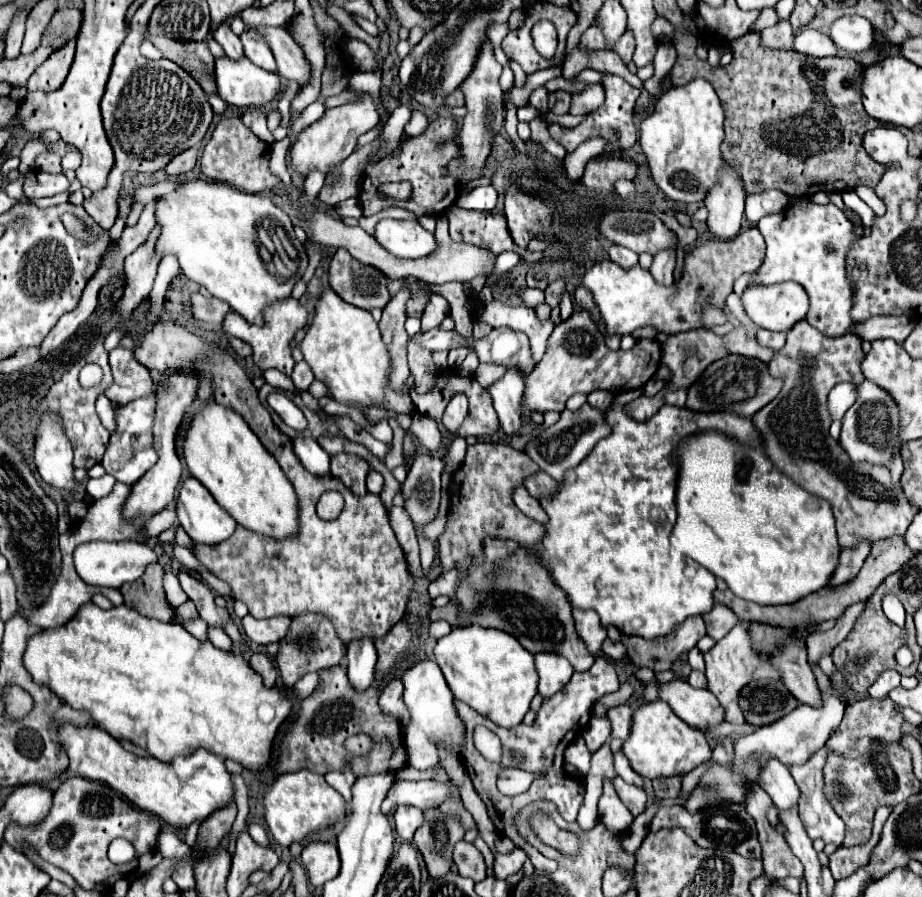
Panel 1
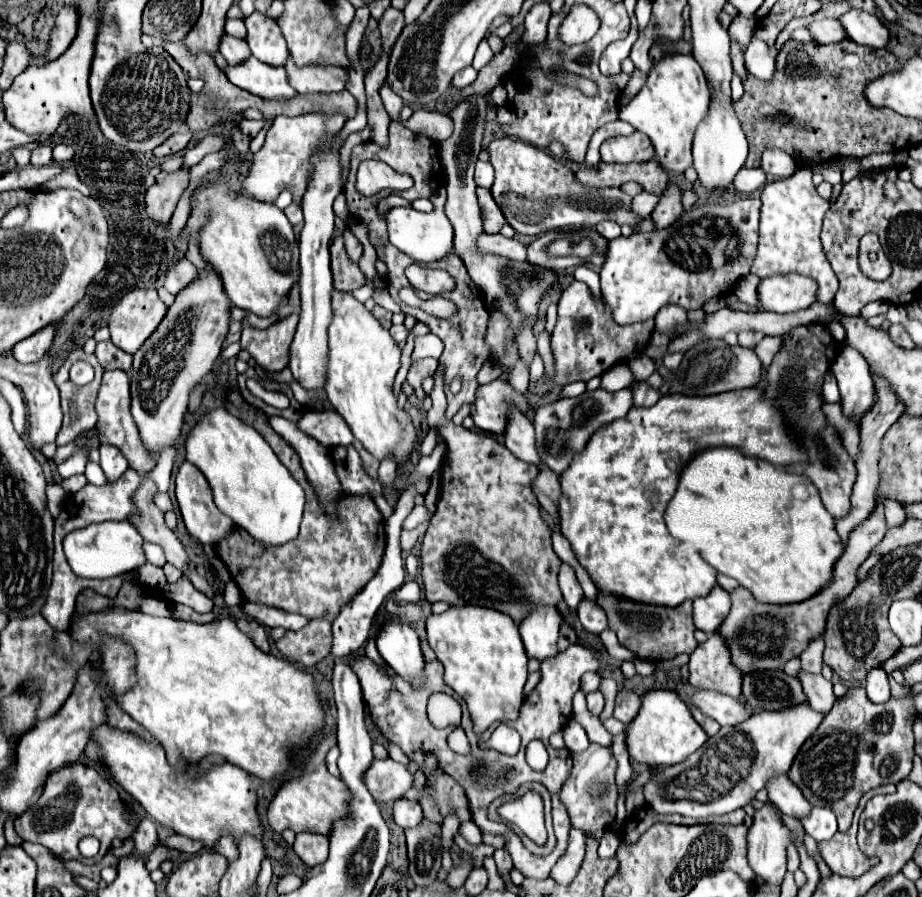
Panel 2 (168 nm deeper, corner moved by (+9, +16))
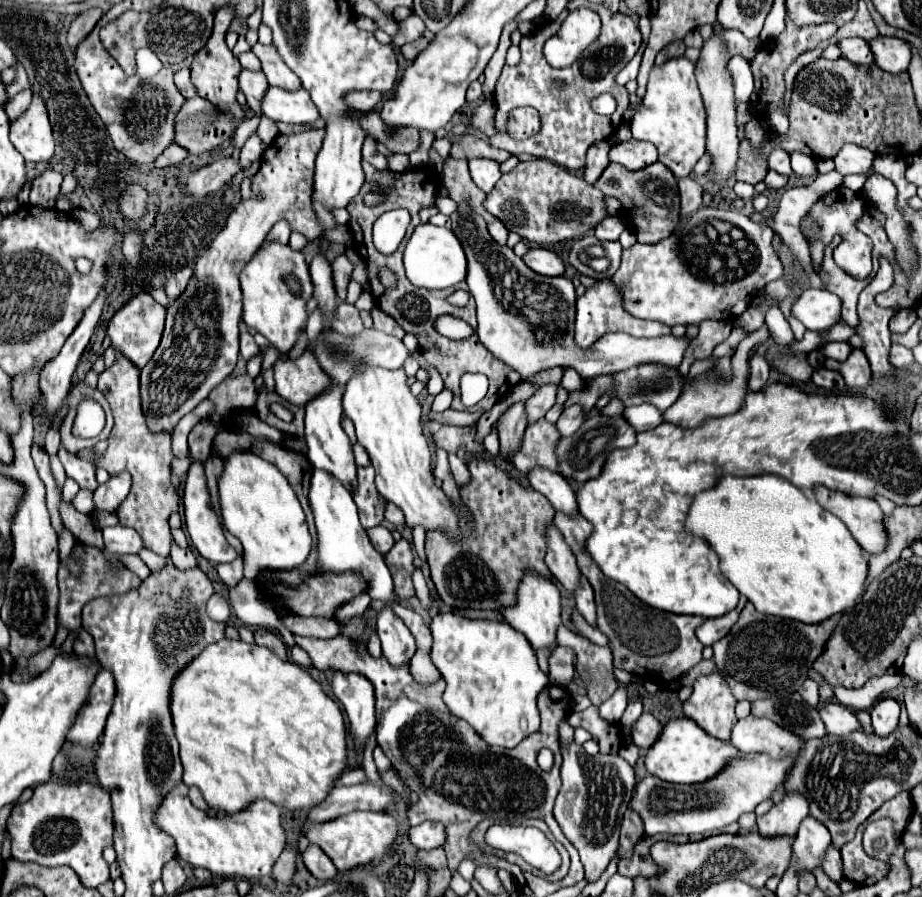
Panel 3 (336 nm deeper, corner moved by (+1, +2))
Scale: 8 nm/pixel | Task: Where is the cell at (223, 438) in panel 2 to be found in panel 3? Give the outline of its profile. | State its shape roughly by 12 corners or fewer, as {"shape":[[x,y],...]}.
{"shape":[[233,450],[223,526],[243,544],[245,578],[301,566],[311,534],[271,462]]}

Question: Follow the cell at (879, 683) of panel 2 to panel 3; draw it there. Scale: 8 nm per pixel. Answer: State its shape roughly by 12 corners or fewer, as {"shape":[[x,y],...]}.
{"shape":[[881,698],[871,708],[875,734],[899,724],[899,702]]}

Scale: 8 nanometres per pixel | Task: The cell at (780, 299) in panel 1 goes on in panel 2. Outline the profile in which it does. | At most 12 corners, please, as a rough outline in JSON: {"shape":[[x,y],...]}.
{"shape":[[765,278],[759,310],[797,312],[815,302],[815,280]]}

